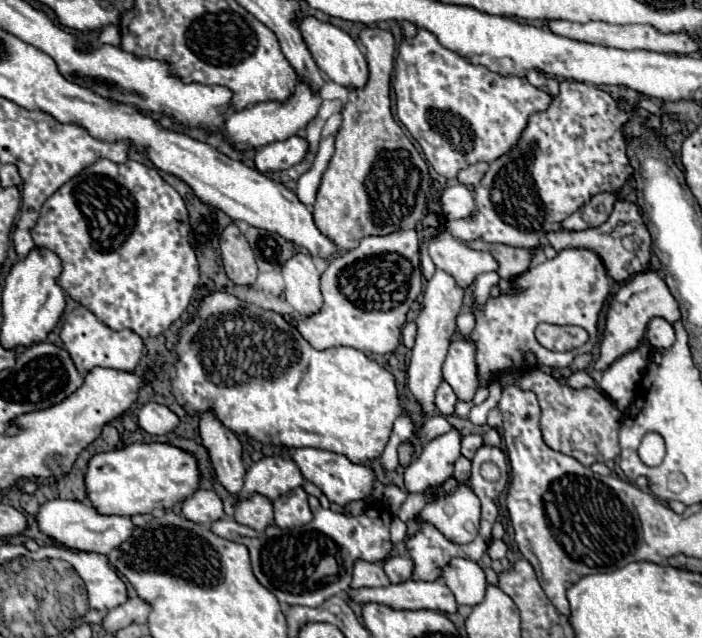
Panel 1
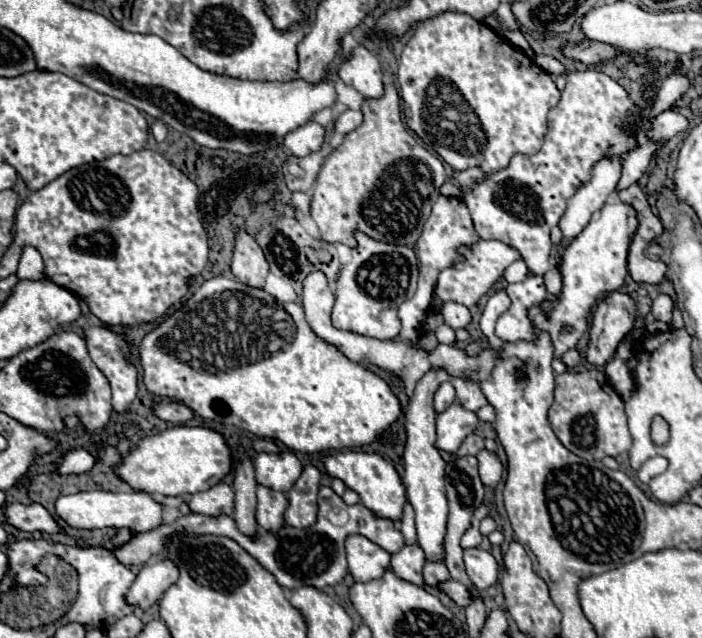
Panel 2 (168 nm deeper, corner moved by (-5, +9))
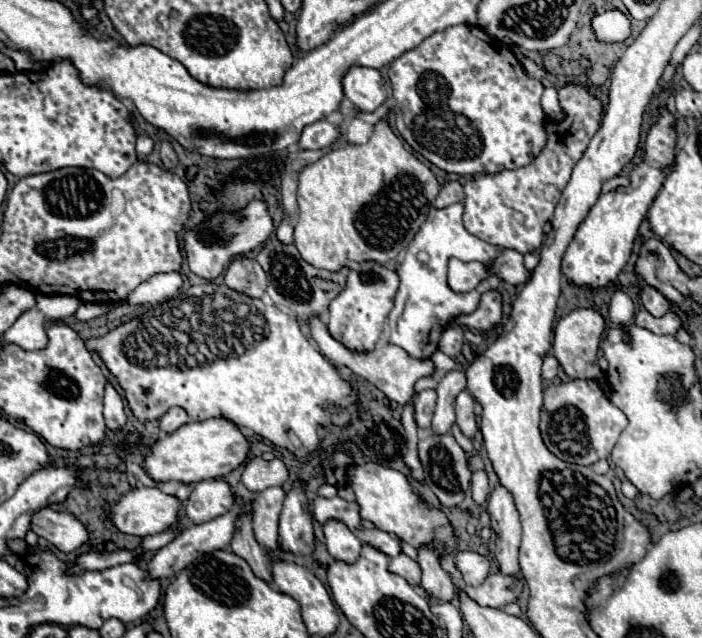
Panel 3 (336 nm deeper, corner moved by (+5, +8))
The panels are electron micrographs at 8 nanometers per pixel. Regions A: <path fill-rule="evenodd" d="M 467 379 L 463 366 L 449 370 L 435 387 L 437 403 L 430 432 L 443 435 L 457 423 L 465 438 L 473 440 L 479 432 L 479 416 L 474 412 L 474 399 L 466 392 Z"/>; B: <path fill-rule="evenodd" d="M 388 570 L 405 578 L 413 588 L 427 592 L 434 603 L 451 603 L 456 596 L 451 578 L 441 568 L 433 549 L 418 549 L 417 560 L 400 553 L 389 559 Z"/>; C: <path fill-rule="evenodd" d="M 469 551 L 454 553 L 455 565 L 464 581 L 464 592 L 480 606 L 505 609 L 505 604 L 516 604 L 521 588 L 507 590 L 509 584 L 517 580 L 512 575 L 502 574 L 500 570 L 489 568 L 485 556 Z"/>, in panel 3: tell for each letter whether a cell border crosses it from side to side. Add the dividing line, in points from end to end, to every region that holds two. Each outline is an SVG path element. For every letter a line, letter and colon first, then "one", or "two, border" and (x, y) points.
A: two, border (465, 392), (462, 391), (455, 399), (456, 422)
B: two, border (415, 561), (418, 563), (421, 571), (420, 587)
C: two, border (491, 570), (479, 584), (475, 586), (464, 585)

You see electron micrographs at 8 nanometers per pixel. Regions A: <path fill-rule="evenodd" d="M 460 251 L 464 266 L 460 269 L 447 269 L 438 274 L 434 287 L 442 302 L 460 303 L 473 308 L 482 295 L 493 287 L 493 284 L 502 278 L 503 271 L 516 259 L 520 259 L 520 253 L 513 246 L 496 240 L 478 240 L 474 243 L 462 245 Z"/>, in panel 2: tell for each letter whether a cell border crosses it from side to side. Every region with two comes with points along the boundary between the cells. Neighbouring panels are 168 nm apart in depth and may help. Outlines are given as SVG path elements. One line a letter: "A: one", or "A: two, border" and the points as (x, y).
A: one

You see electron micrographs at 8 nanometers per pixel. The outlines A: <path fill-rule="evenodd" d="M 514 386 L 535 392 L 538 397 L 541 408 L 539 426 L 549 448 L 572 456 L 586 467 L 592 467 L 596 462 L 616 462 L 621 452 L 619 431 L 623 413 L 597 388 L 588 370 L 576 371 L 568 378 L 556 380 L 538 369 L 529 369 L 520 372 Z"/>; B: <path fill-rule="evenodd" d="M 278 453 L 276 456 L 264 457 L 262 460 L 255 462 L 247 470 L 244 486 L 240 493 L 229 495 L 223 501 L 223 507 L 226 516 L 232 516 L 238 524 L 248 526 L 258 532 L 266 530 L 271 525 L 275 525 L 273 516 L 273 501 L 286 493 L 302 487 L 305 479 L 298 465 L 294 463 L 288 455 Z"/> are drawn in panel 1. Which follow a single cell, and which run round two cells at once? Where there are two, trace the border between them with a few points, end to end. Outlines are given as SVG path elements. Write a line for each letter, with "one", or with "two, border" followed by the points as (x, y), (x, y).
A: two, border (558, 381), (577, 388), (586, 386), (596, 387)
B: two, border (272, 501), (261, 493), (254, 493), (242, 499), (234, 507), (232, 515)

